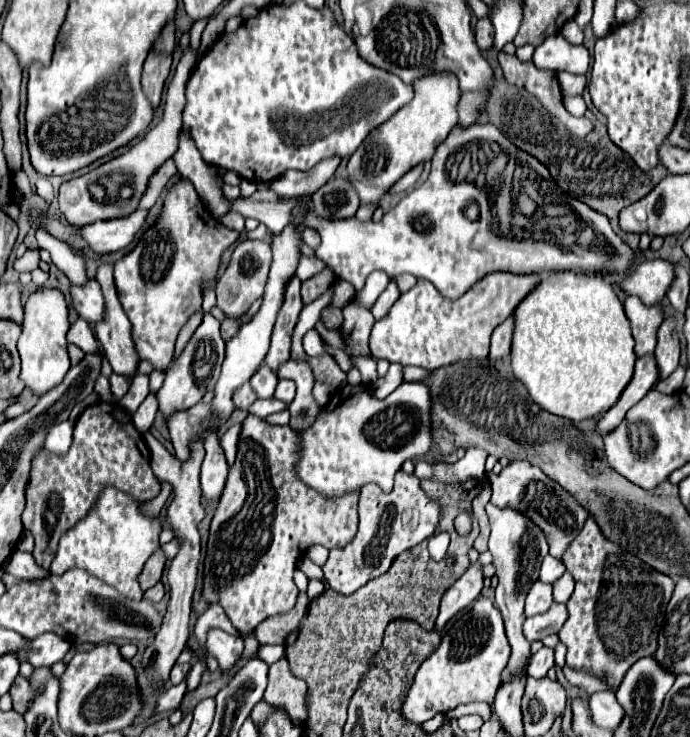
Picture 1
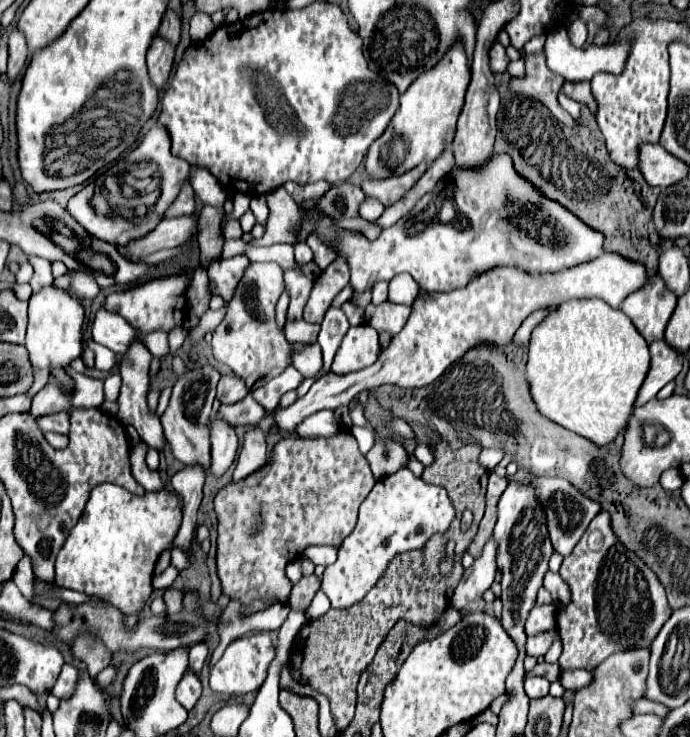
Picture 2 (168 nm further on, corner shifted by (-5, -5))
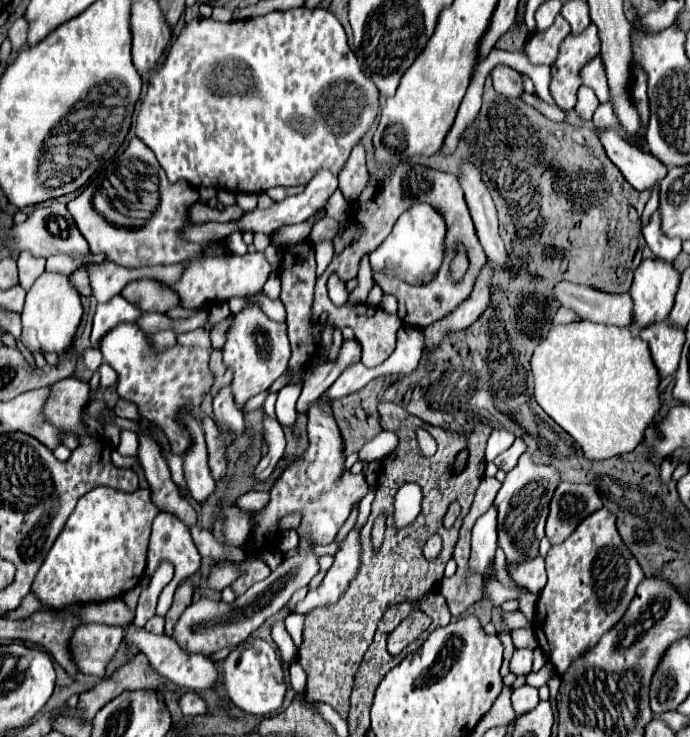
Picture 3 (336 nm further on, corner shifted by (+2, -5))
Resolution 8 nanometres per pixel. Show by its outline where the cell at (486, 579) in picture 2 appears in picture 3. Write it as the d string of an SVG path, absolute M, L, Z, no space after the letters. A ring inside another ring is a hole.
M491 505L473 525L471 559L469 567L473 573L485 573L495 557L497 549L497 509Z

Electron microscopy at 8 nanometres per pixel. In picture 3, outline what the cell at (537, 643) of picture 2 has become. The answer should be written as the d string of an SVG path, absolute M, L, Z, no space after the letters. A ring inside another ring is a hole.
M517 649L513 653L513 659L511 659L511 673L515 673L517 677L521 675L529 675L531 673L531 663L533 663L533 651L531 649Z

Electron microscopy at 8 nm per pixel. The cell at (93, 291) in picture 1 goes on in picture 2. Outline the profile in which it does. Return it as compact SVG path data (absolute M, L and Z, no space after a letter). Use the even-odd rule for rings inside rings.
M104 305L96 311L96 317L92 321L92 339L96 343L122 355L134 337L136 331L124 317L108 311Z

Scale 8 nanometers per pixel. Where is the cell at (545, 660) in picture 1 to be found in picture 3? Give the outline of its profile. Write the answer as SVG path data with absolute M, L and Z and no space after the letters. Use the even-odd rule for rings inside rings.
M523 685L523 687L519 687L519 689L515 689L511 693L511 705L513 705L513 711L517 715L533 711L533 707L537 707L537 703L539 703L539 697L537 697L537 689L535 687Z

